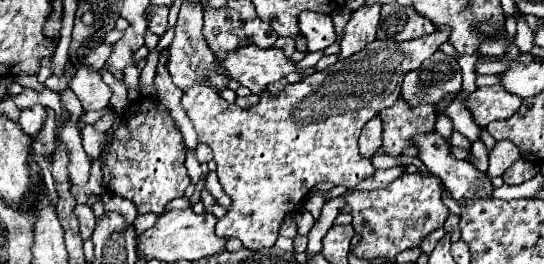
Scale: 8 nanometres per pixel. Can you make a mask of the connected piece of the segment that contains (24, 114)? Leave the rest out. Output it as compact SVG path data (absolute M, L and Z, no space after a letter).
M33 105L31 109L21 111L21 117L19 117L21 129L27 135L35 137L41 131L41 125L45 125L45 117L47 117L47 109L43 105Z

